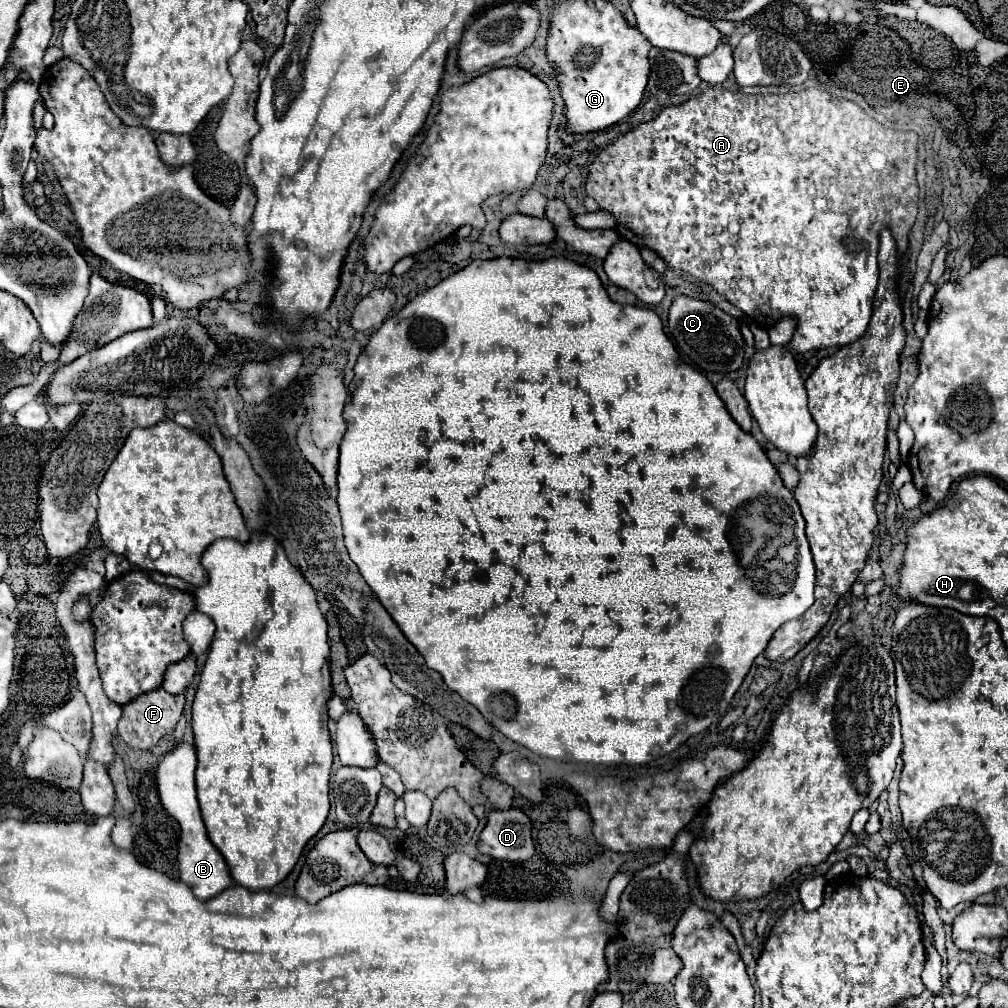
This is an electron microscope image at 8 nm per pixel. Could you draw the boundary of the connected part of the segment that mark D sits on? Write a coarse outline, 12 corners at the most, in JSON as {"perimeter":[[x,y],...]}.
{"perimeter":[[492,810],[478,852],[494,860],[534,856],[528,816]]}

